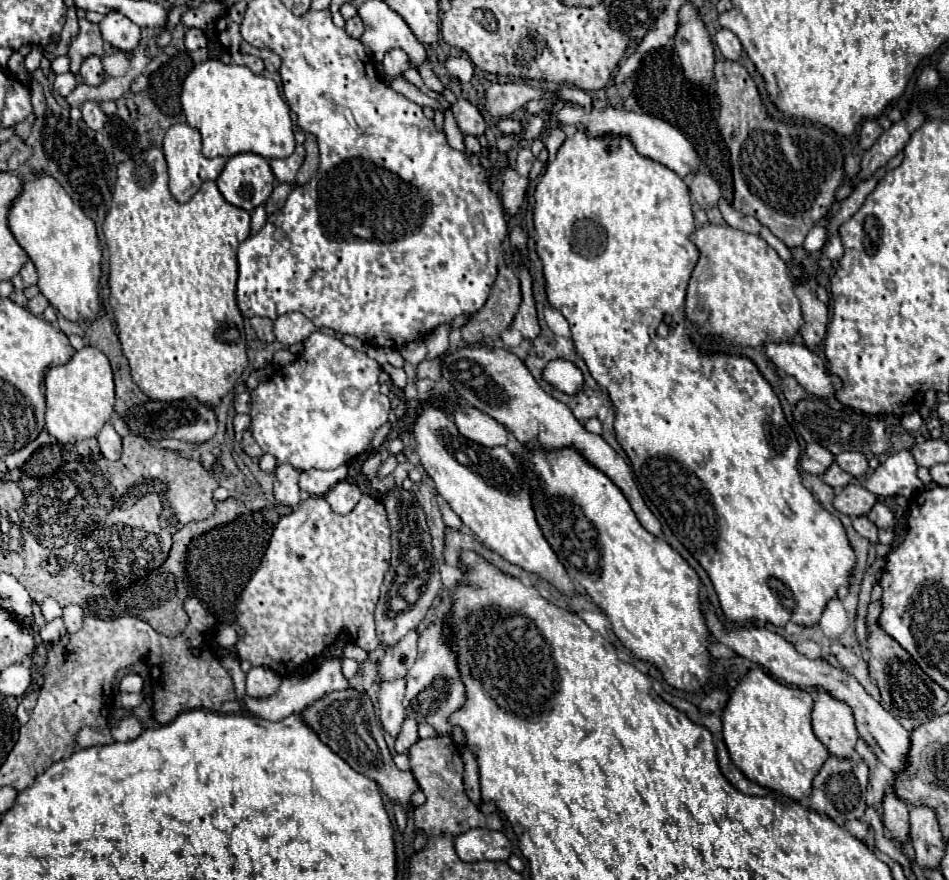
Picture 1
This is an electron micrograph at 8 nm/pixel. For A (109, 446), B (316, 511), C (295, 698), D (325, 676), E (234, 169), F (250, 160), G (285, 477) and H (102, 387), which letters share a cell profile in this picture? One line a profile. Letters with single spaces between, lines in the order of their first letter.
A
B
C D
E F
G
H

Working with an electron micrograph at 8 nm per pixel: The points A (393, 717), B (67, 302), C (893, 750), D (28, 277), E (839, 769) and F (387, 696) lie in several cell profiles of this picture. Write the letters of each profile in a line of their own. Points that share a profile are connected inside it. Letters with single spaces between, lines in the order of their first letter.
A F
B
C
D
E

